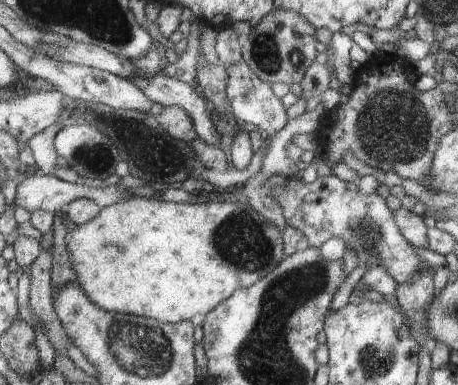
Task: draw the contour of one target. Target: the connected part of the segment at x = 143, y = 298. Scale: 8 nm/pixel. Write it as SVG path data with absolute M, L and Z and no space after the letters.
M129 196L127 199L120 201L112 206L103 208L100 215L85 223L76 226L70 232L70 241L68 242L68 251L72 255L74 272L78 275L76 283L89 295L92 301L96 302L102 309L116 313L134 314L164 323L180 323L180 321L201 321L208 313L214 311L220 303L224 303L229 297L232 297L238 288L250 289L256 285L260 279L270 275L284 261L284 245L282 242L282 231L268 223L259 211L256 211L250 204L241 204L235 202L208 202L208 203L181 203L167 202L154 196L144 198L138 196Z

